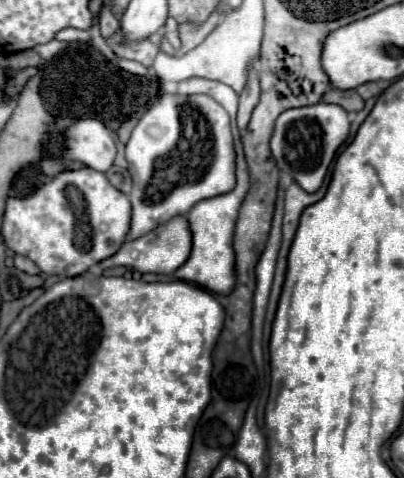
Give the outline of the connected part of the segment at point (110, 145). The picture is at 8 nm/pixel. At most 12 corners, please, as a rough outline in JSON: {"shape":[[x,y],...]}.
{"shape":[[77,120],[65,132],[67,158],[93,170],[113,166],[117,146],[107,126]]}

